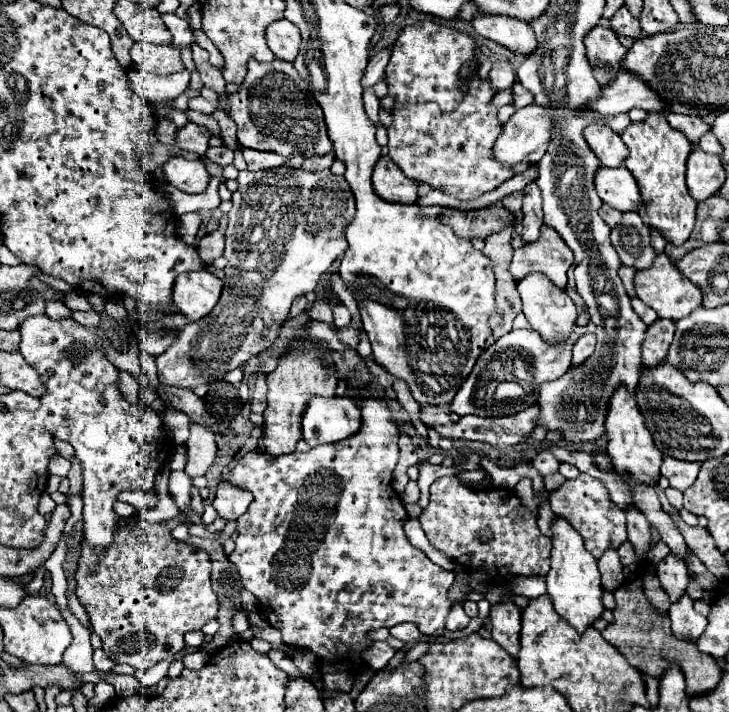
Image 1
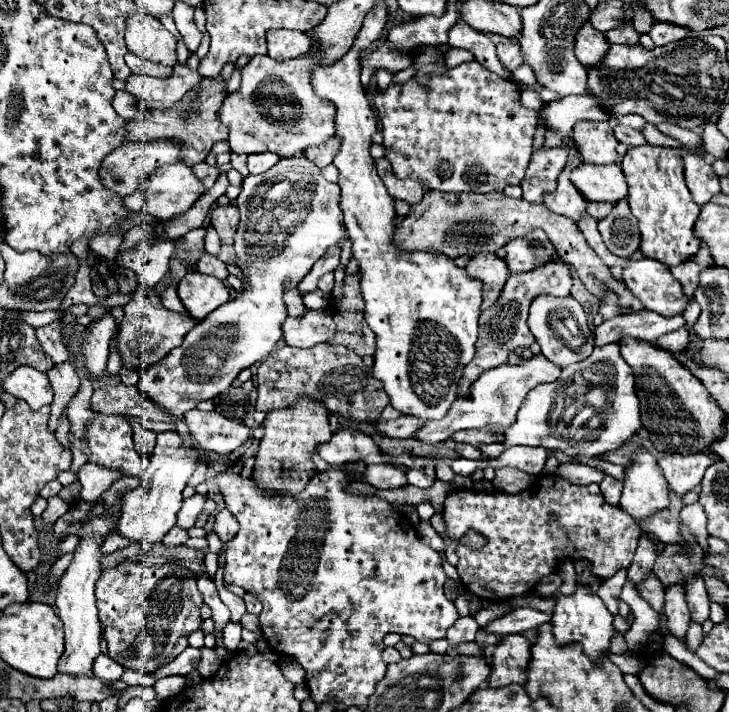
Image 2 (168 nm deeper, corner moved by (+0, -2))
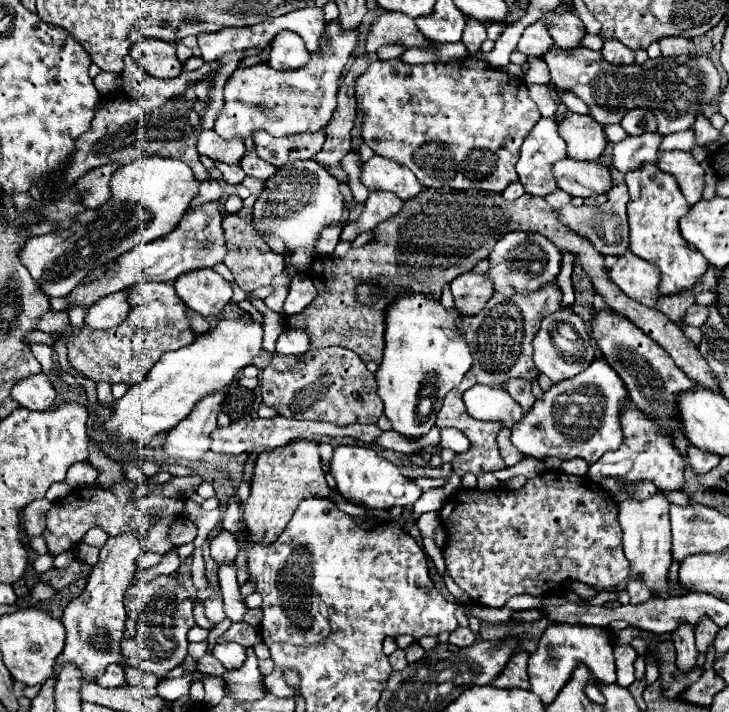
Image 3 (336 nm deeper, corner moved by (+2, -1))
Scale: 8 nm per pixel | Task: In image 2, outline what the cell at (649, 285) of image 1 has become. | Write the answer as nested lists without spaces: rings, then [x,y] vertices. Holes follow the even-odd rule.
[[[654,259],[628,263],[624,267],[622,281],[648,311],[660,313],[664,317],[682,313],[690,303],[670,269]]]

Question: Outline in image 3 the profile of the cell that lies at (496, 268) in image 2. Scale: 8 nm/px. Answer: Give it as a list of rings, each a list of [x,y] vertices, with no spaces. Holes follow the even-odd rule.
[[[474,272],[460,274],[458,278],[452,280],[450,288],[454,294],[454,304],[466,316],[478,314],[494,294],[492,278],[488,274],[474,274]]]

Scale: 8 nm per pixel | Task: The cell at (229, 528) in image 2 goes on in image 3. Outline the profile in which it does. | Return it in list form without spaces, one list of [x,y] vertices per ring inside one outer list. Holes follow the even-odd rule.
[[[220,530],[220,534],[214,536],[210,542],[210,556],[218,564],[224,564],[224,562],[234,562],[236,554],[238,554],[236,536],[228,530]]]

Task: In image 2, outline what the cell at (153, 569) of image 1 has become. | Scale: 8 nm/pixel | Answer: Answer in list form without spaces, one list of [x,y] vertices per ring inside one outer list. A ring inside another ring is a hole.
[[[126,561],[114,569],[106,569],[96,583],[96,607],[106,631],[108,655],[124,669],[134,669],[140,673],[154,673],[166,663],[170,663],[174,657],[178,657],[178,653],[182,653],[188,647],[188,635],[196,631],[202,623],[202,595],[196,587],[196,573],[174,563],[146,567],[136,561]]]

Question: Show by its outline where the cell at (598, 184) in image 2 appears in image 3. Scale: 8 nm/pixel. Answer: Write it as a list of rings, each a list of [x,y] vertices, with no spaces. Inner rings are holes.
[[[566,158],[554,164],[554,176],[558,180],[558,188],[580,198],[608,194],[614,186],[610,168],[600,162],[576,162]]]

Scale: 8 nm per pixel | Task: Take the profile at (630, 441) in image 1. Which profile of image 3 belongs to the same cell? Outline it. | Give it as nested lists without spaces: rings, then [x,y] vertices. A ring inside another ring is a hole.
[[[662,492],[652,494],[646,500],[626,498],[618,502],[618,520],[624,532],[624,552],[632,564],[630,576],[642,576],[646,586],[656,590],[662,598],[666,598],[666,574],[672,564],[670,554],[670,518],[668,518],[668,500]]]

